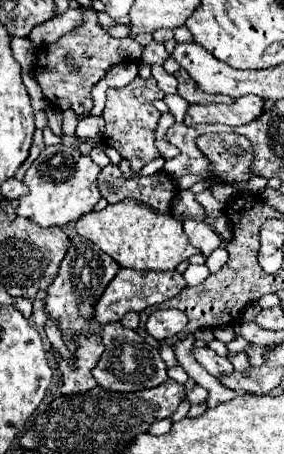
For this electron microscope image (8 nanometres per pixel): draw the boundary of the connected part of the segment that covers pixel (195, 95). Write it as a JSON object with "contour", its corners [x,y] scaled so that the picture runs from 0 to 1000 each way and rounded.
{"contour":[[[630,152],[623,156],[623,178],[630,178],[630,209],[658,222],[658,227],[701,227],[701,231],[722,231],[722,227],[813,227],[806,214],[785,214],[785,209],[743,209],[743,205],[722,205],[694,192],[694,183],[680,183],[680,174],[665,170],[665,161],[651,161],[651,152]]]}

